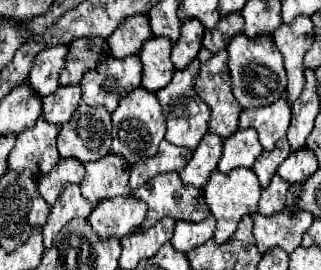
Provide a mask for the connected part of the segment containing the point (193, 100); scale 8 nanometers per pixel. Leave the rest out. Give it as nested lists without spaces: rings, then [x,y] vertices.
[[[196,58],[184,70],[176,70],[170,84],[156,92],[156,96],[162,104],[166,122],[168,122],[166,140],[172,144],[178,144],[178,146],[186,146],[190,150],[194,150],[200,144],[202,136],[208,132],[208,120],[210,120],[210,108],[194,92],[194,80],[198,76],[198,70],[200,70],[200,60]]]

